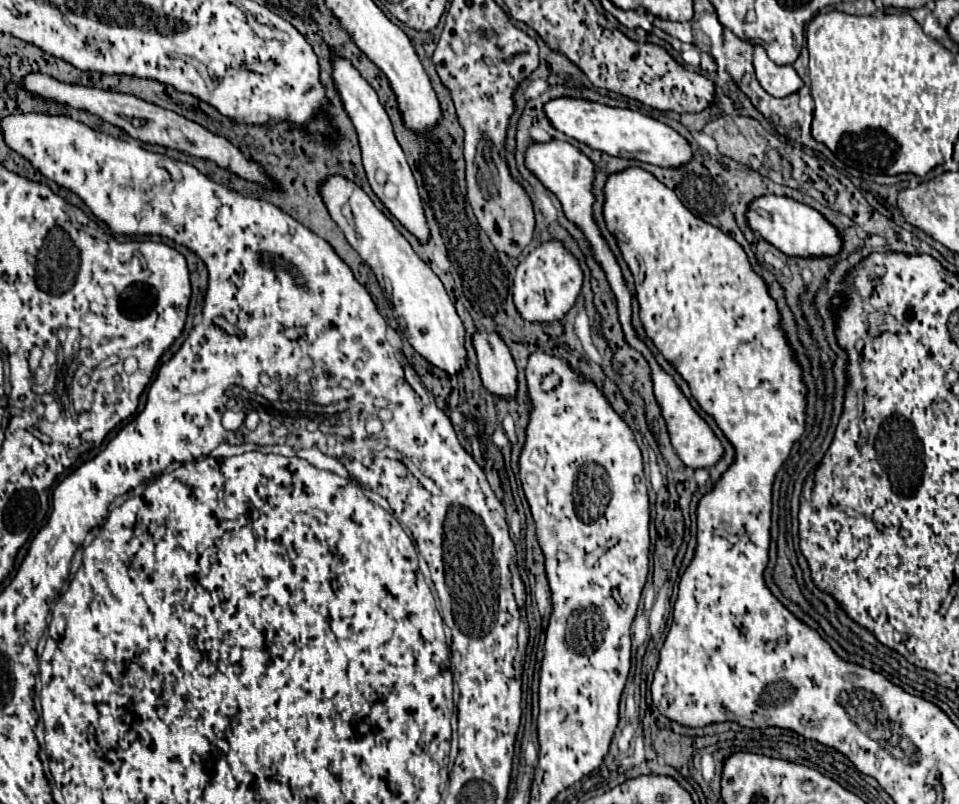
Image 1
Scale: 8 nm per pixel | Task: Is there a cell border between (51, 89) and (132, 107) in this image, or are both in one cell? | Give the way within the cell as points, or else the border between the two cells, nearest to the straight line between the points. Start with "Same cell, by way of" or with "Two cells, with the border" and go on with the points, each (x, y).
Same cell, by way of (104, 102)

